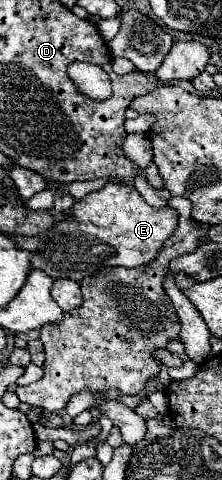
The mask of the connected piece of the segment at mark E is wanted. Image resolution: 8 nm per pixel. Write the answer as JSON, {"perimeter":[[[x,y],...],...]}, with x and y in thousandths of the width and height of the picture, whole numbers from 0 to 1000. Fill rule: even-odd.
{"perimeter":[[[473,383],[446,400],[392,404],[329,433],[329,454],[266,458],[203,492],[77,496],[86,517],[149,525],[149,558],[194,563],[230,579],[374,583],[428,563],[473,554],[635,554],[698,542],[734,504],[797,475],[797,438],[734,429],[671,429],[608,388],[572,383]],[[392,463],[392,467],[365,467]]]}

